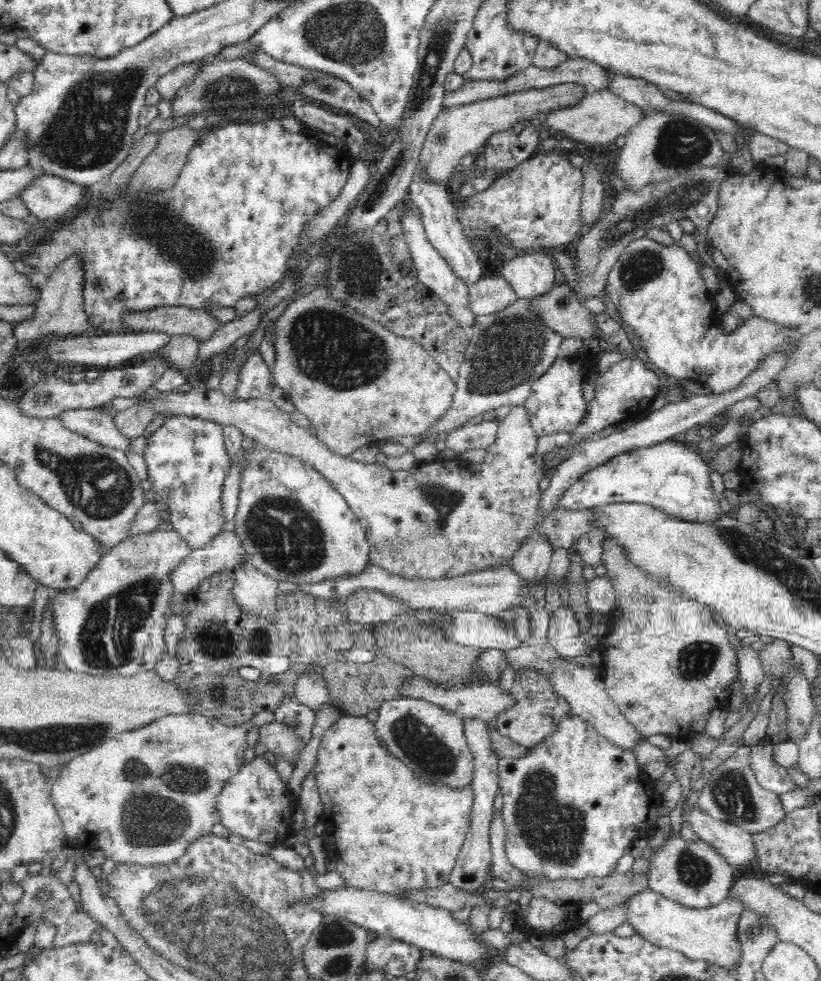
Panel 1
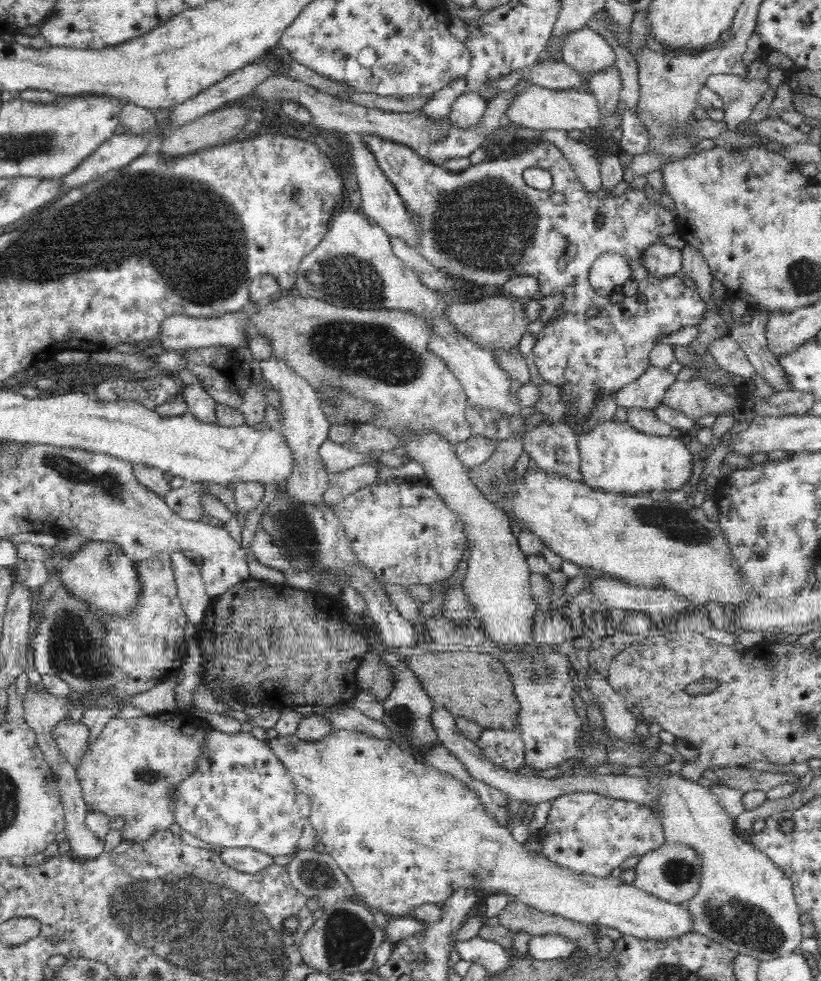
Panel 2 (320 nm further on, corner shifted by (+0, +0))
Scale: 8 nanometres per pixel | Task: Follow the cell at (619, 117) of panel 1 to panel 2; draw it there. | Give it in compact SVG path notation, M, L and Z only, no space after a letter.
M533 85L517 97L515 104L506 112L506 117L506 121L541 132L546 130L585 131L588 128L599 127L601 122L598 100L588 89L572 88L572 90L560 91L538 85Z

